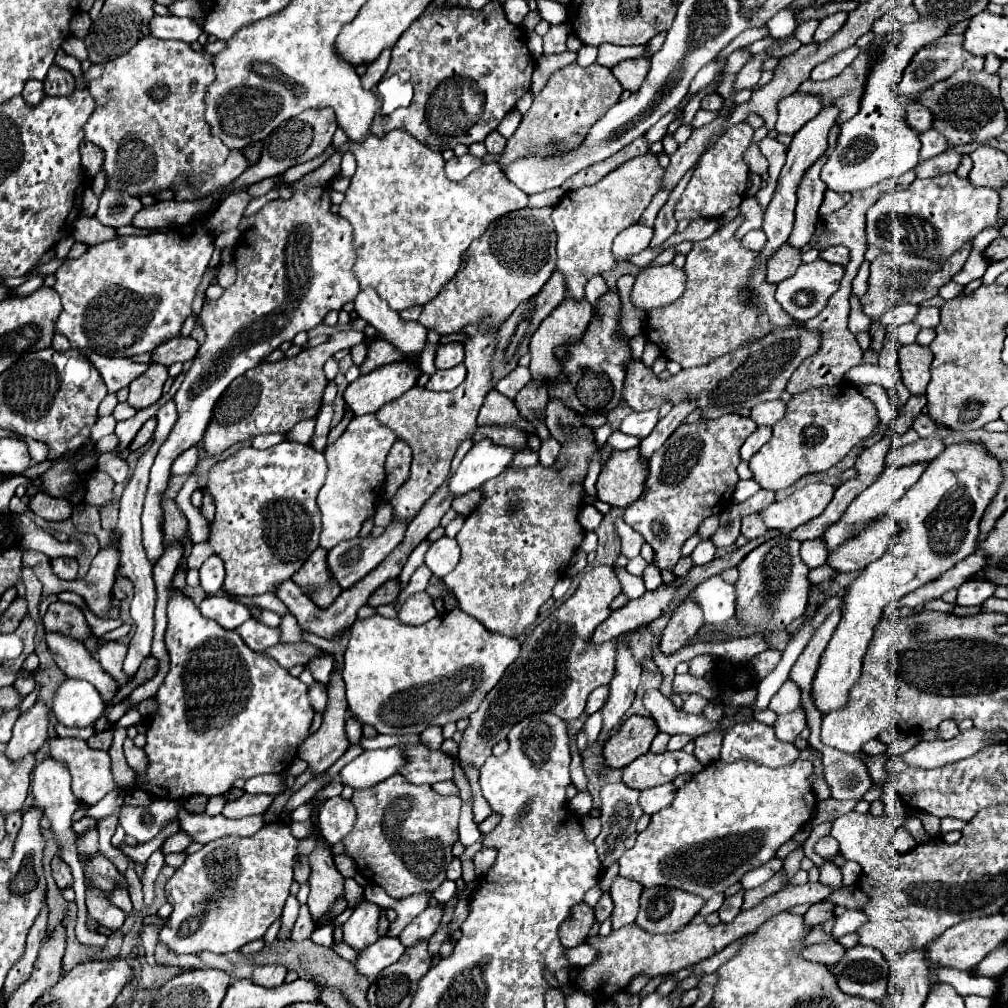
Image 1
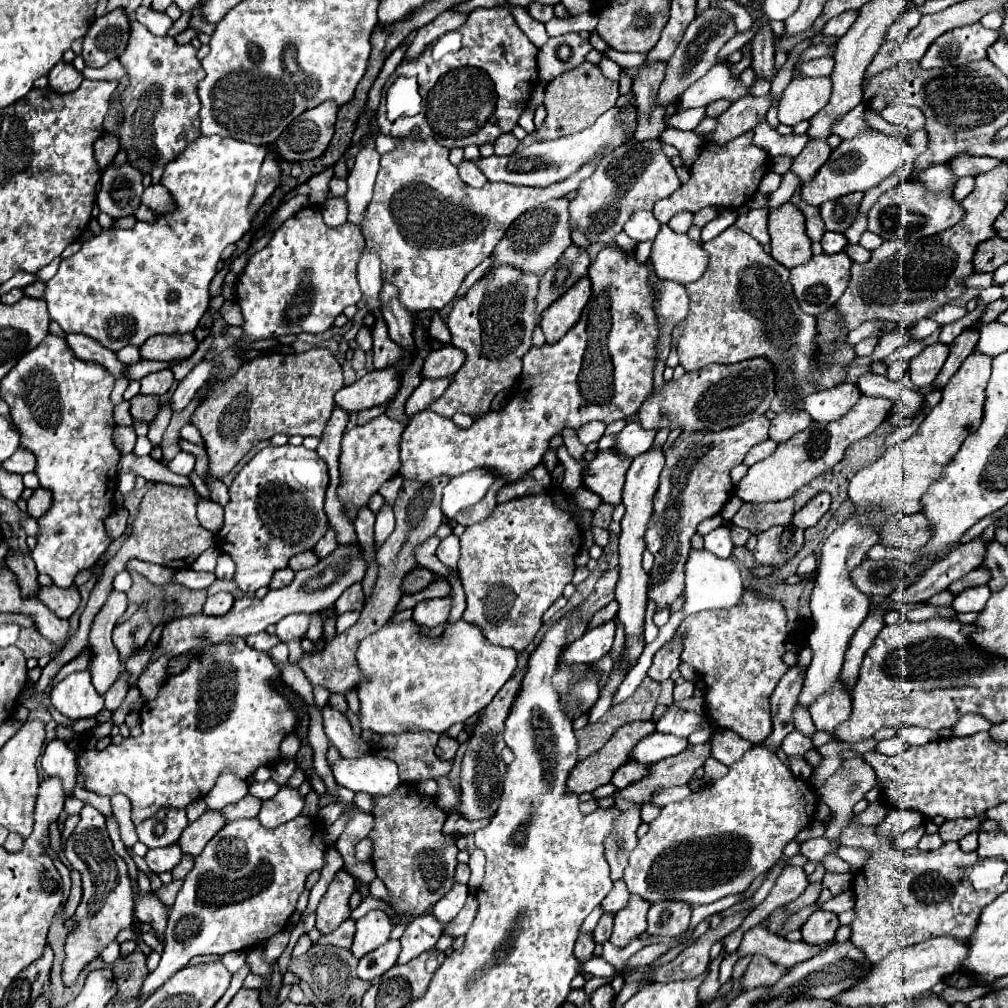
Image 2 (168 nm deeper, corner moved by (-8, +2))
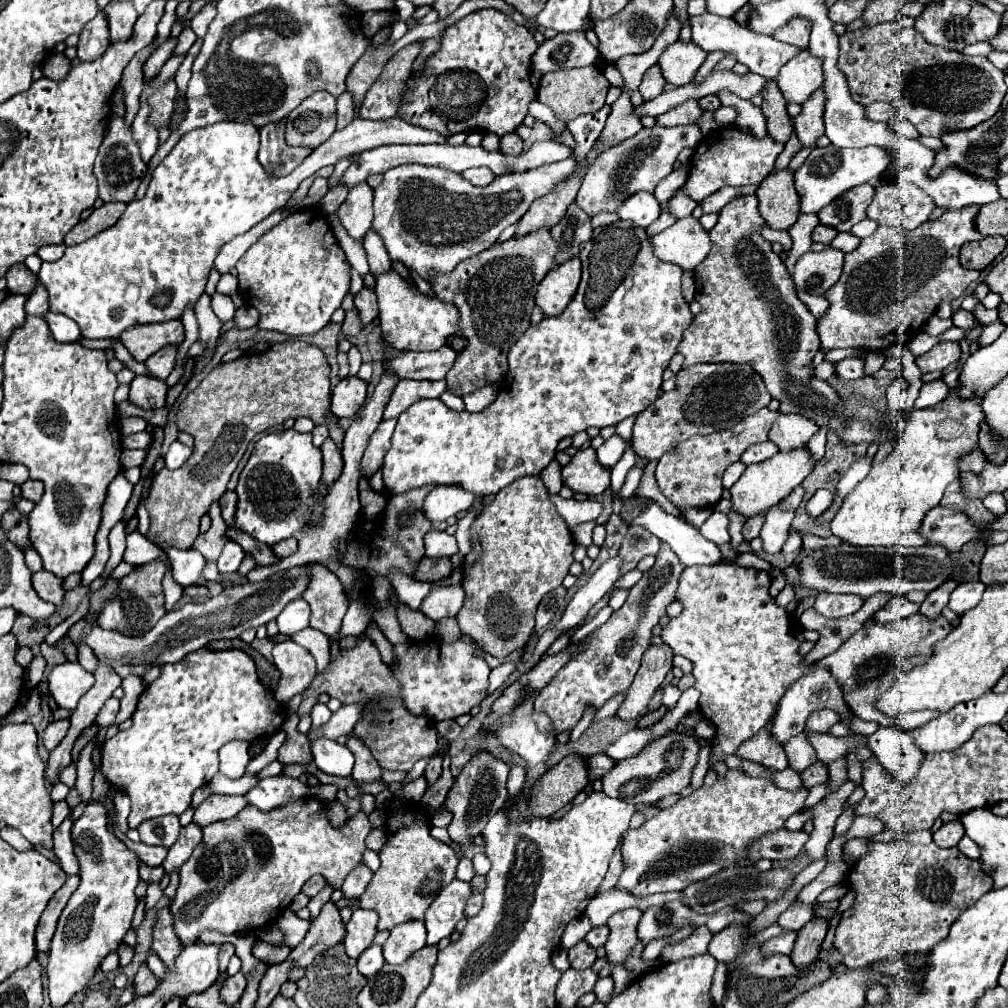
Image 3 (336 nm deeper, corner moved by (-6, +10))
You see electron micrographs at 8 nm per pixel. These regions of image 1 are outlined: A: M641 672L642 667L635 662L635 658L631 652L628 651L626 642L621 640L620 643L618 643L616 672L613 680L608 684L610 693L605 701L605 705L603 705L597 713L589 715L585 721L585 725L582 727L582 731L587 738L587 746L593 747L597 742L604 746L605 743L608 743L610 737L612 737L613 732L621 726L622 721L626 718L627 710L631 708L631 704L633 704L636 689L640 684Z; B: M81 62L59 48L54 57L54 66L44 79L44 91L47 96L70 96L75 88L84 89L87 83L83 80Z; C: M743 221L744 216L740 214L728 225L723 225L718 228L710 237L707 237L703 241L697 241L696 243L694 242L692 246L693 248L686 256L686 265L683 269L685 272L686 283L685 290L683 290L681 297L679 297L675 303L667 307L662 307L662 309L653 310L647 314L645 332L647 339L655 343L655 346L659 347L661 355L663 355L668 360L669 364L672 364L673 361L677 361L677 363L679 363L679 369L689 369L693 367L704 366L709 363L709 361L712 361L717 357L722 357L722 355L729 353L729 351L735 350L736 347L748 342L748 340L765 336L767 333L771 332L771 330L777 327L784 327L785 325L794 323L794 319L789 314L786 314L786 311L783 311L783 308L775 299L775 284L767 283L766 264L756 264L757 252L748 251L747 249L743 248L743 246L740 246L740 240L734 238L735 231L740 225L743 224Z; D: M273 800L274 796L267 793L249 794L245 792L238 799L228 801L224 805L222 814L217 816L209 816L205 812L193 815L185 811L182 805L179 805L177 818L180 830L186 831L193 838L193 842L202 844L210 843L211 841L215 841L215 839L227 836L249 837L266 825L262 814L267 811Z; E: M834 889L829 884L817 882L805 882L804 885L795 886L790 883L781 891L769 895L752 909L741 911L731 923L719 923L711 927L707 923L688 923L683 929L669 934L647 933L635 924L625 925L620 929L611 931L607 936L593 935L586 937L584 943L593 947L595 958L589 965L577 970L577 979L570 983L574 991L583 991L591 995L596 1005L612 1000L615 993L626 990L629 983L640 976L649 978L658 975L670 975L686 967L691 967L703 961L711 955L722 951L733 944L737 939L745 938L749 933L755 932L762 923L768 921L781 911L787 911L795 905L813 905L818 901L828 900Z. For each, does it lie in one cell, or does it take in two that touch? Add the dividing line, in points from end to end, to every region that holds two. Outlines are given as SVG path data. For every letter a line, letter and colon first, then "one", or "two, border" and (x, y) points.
A: two, border (598, 711), (601, 718), (598, 741)
B: two, border (54, 66), (57, 65), (67, 69), (72, 74), (76, 87)
C: one
D: two, border (222, 815), (229, 818), (238, 818), (251, 814), (261, 815)
E: one

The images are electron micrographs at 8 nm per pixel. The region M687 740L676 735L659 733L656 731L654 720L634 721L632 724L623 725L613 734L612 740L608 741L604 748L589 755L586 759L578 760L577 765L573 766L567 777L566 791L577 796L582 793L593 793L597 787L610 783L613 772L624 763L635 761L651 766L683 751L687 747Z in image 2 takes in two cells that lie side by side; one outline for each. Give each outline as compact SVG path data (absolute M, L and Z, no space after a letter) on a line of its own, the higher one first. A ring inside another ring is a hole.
M654 720L634 721L632 724L623 725L613 734L612 740L608 741L604 748L589 755L586 759L578 760L577 765L573 766L567 777L566 791L578 796L582 793L593 793L597 787L610 783L613 772L617 771L624 763L629 762L631 750L635 747L636 743L655 731Z
M655 731L636 743L631 750L629 761L651 766L651 764L683 751L687 747L687 740L683 737L676 737L676 735Z

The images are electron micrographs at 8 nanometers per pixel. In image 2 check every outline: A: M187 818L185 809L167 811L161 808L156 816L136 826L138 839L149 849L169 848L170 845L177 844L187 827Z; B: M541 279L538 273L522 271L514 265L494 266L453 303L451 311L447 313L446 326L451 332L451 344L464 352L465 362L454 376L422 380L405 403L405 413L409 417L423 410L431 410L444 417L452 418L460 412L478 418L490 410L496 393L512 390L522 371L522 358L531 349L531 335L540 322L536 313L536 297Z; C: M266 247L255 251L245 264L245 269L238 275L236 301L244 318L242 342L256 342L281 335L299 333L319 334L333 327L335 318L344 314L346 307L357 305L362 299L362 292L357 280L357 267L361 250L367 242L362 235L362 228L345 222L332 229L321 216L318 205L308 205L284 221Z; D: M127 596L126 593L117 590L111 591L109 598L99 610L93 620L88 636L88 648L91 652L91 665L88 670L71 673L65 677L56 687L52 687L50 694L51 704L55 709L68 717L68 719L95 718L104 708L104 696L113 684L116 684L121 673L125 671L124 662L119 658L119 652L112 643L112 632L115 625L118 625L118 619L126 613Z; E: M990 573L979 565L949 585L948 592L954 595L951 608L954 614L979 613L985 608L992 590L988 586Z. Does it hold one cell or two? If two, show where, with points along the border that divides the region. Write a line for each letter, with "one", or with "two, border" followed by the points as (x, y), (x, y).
A: one
B: two, border (453, 376), (446, 389), (429, 406), (430, 409)
C: one
D: two, border (88, 669), (92, 685), (103, 696)
E: two, border (987, 585), (979, 584), (965, 588), (954, 596)

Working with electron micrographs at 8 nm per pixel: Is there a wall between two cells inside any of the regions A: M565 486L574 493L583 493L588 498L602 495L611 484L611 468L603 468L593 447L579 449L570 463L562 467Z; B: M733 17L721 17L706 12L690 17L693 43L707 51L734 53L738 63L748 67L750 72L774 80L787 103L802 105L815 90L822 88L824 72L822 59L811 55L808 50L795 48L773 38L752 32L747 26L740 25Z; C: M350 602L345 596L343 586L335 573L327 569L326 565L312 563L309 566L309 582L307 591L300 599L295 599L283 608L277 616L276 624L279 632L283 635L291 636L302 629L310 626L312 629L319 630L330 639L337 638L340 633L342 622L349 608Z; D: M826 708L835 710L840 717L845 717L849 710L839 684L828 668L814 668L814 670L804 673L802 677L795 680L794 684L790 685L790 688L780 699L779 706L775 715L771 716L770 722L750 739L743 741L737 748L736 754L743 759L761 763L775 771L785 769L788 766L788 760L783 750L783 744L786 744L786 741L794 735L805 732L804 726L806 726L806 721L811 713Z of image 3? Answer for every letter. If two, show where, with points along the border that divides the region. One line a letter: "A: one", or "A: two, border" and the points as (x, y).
A: one
B: two, border (804, 50), (793, 56), (778, 71), (774, 79)
C: two, border (301, 598), (309, 606), (310, 625)
D: two, border (775, 715), (770, 732), (782, 744)

